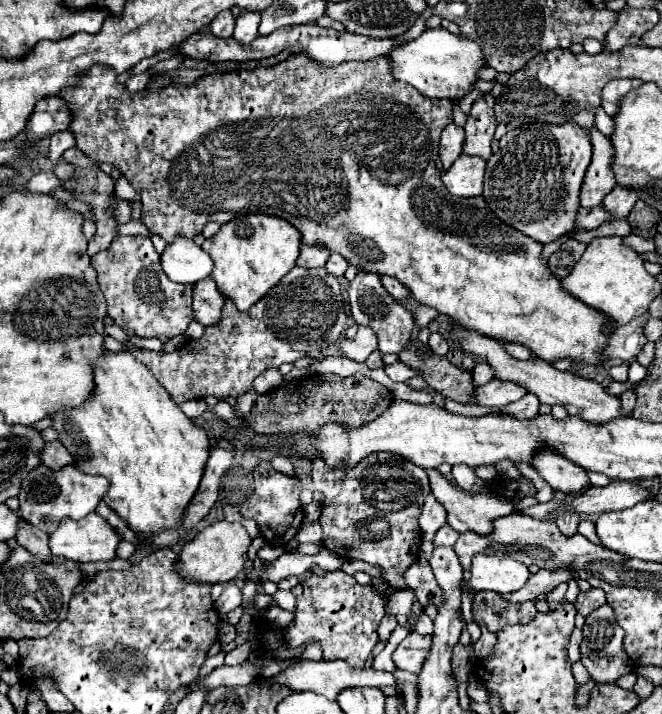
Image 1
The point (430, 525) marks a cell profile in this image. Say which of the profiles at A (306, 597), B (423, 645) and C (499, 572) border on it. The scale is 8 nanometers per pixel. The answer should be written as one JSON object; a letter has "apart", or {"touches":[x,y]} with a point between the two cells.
{"A":"apart","B":"apart","C":"apart"}

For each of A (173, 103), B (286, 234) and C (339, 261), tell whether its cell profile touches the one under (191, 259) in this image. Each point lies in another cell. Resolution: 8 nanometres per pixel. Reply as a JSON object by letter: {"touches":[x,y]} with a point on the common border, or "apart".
{"A":{"touches":[181,236]},"B":{"touches":[211,258]},"C":"apart"}

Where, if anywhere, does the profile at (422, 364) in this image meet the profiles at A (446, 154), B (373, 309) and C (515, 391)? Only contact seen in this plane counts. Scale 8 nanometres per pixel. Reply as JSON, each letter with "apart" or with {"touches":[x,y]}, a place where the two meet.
{"A":"apart","B":{"touches":[404,349]},"C":{"touches":[472,398]}}

